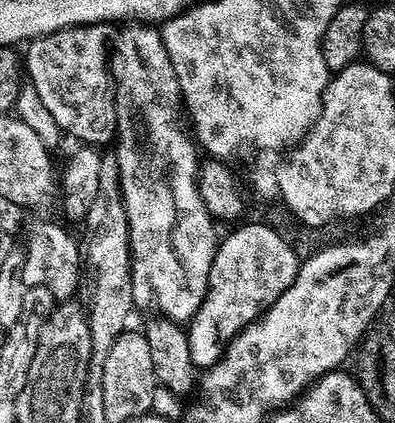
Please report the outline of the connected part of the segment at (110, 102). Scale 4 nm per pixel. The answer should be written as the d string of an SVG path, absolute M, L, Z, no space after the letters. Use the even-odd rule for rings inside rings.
M105 24L90 26L69 26L65 30L56 30L28 43L29 51L23 54L23 70L28 85L39 92L39 100L47 107L47 112L55 116L55 124L66 135L78 138L81 144L101 144L97 142L114 141L117 133L117 99L115 83L111 77L111 34Z

